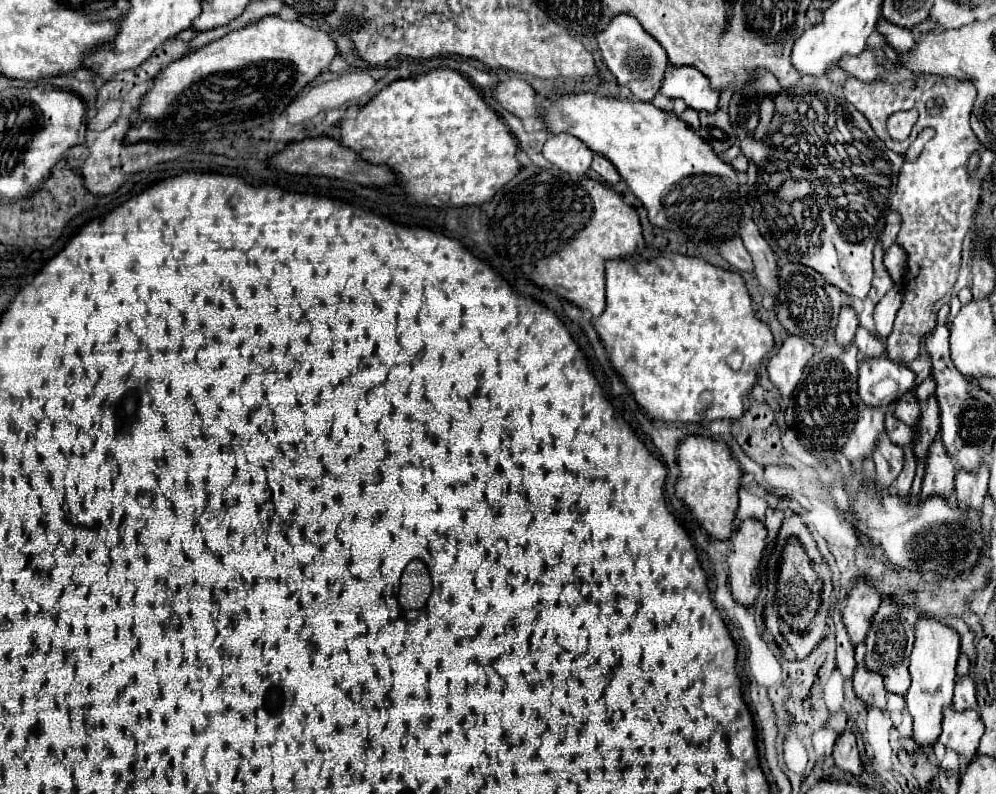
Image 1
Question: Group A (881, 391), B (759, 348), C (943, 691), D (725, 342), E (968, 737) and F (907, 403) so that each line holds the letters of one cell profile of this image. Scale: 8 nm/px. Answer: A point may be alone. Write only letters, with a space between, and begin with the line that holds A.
A
B D
C
E
F

